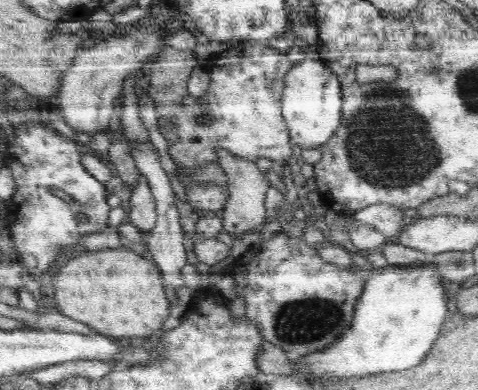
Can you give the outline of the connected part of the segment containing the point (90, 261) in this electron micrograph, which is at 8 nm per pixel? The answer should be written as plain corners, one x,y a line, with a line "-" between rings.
120,248
118,250
99,250
95,254
77,253
73,259
57,266
59,271
54,280
54,298
62,315
81,324
89,326
100,335
105,335
120,341
128,341
133,336
149,338
157,333
162,335
163,324
170,316
170,302
167,299
163,277
156,265
133,250

